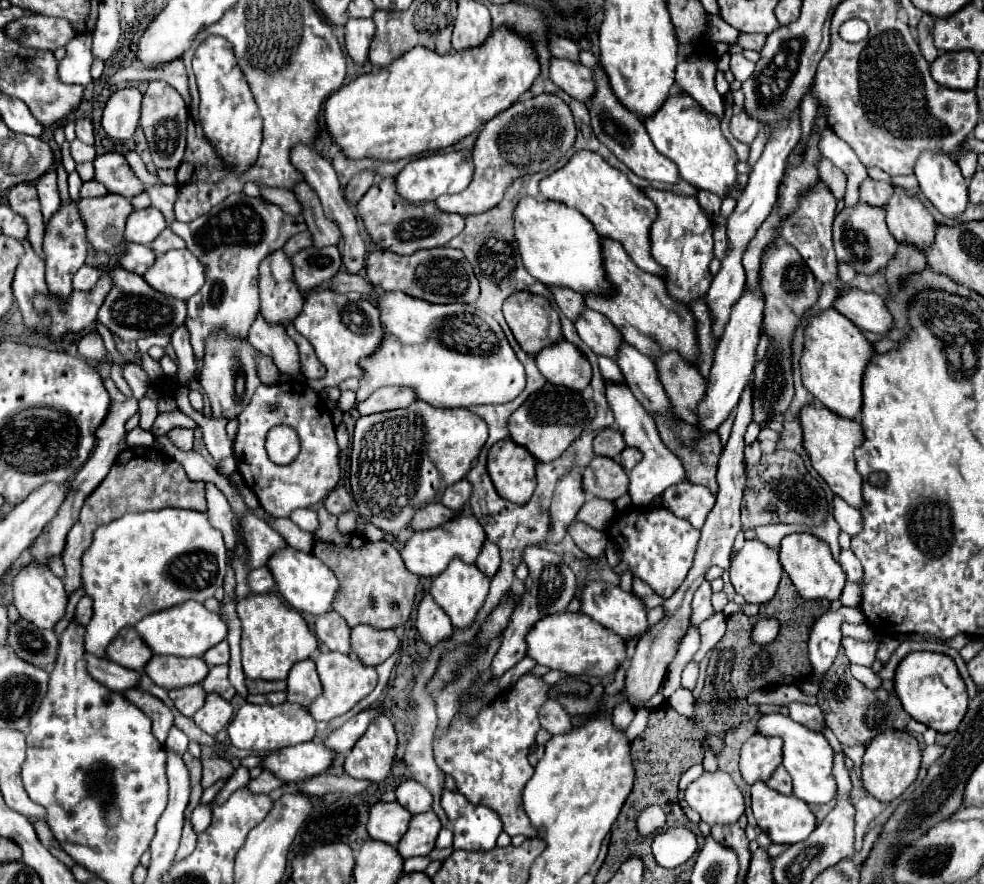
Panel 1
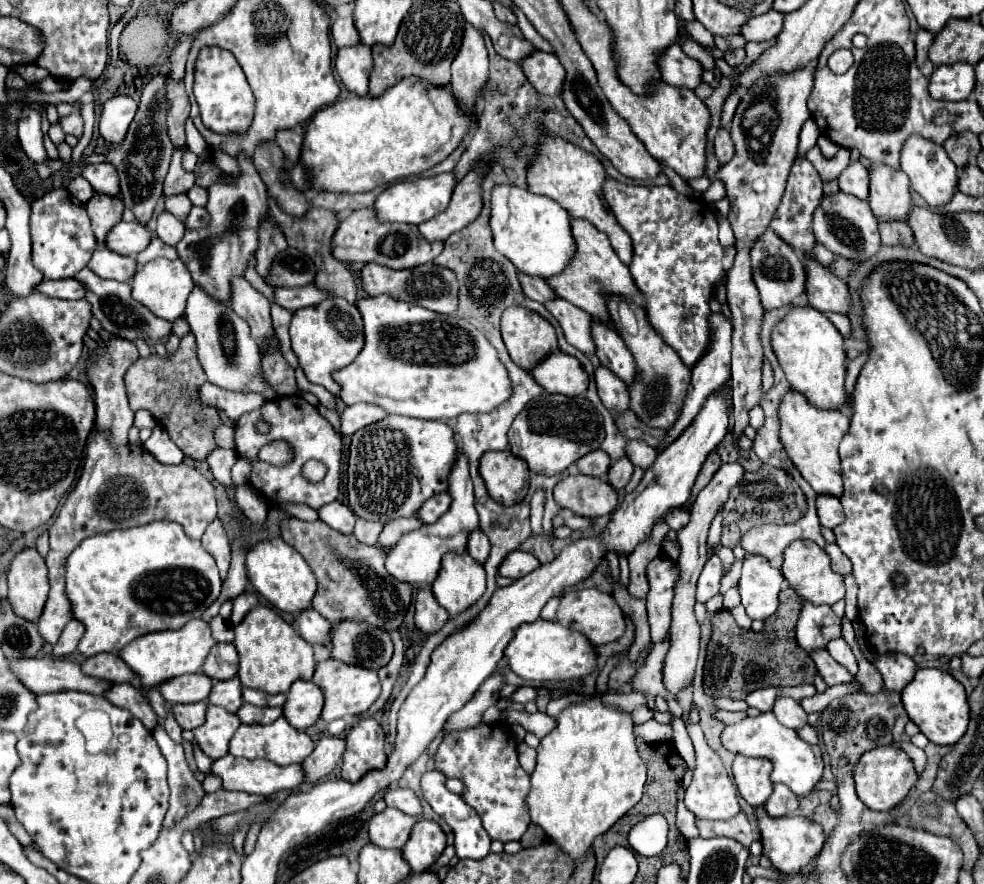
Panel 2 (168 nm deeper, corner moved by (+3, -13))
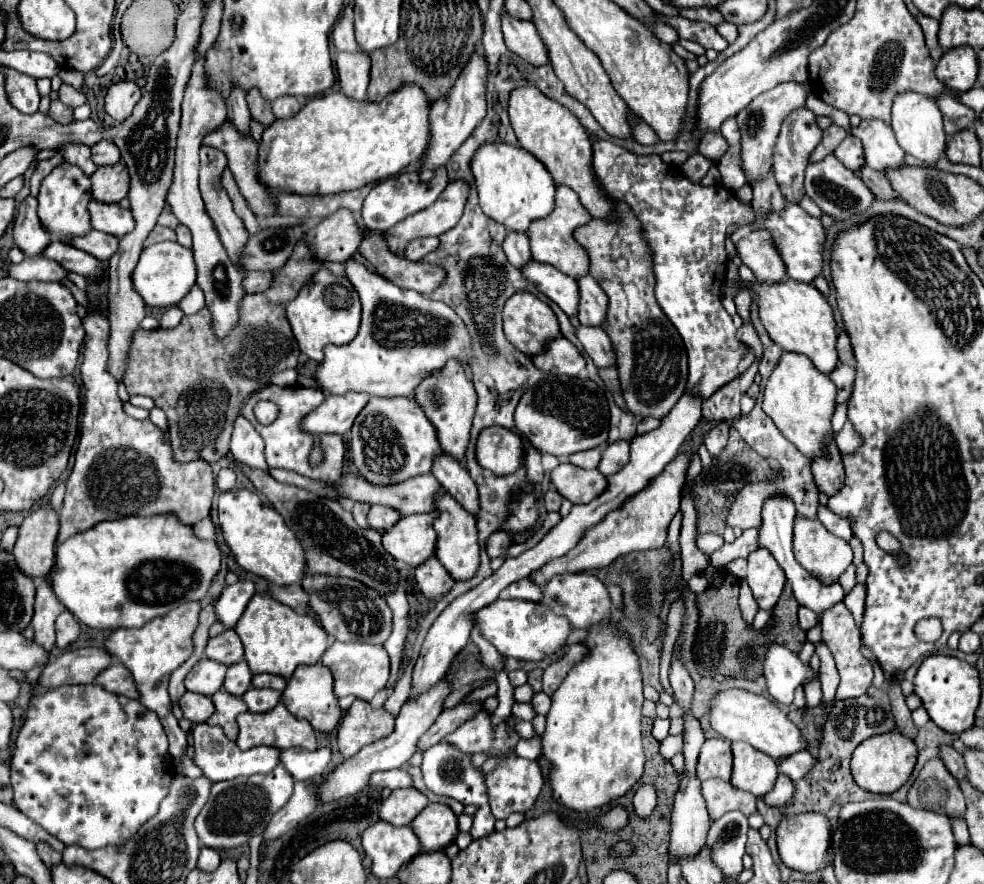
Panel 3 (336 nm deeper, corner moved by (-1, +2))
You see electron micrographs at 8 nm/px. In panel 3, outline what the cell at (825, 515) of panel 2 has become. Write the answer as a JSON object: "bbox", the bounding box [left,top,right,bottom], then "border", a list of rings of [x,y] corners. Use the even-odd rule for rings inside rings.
{"bbox":[812,438,844,496],"border":[[[834,438],[824,440],[824,450],[828,452],[828,458],[812,460],[812,474],[816,486],[828,496],[834,496],[844,482],[844,464]]]}

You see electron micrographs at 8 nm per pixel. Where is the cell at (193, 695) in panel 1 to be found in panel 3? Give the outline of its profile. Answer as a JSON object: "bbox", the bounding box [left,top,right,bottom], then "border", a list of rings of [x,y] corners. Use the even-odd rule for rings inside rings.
{"bbox":[180,692,214,724],"border":[[[186,692],[182,698],[180,698],[180,708],[184,712],[184,718],[190,720],[192,724],[202,724],[206,722],[212,712],[214,712],[214,704],[208,696],[202,696],[202,694],[194,694],[194,692]]]}

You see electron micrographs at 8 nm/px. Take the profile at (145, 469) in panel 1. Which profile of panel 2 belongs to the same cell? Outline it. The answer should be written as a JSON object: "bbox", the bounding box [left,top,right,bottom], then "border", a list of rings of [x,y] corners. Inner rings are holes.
{"bbox":[38,433,216,643],"border":[[[94,433],[86,463],[78,483],[68,495],[58,519],[50,527],[50,553],[46,557],[48,579],[50,579],[50,597],[44,607],[42,617],[38,619],[38,631],[46,643],[56,643],[64,625],[72,619],[72,603],[66,597],[64,581],[64,563],[72,549],[86,537],[108,533],[112,529],[130,529],[146,525],[150,521],[166,519],[176,521],[192,539],[200,539],[208,523],[216,517],[216,497],[210,481],[190,465],[162,465],[158,463],[144,447],[126,445],[120,449],[110,447],[108,435]]]}

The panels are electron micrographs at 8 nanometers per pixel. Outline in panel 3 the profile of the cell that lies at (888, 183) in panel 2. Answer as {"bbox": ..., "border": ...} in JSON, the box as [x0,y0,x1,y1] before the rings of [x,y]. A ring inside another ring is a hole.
{"bbox":[852,120,904,172],"border":[[[862,120],[860,126],[852,128],[852,136],[864,144],[866,164],[878,172],[898,168],[904,162],[904,150],[898,146],[890,124],[882,120]]]}

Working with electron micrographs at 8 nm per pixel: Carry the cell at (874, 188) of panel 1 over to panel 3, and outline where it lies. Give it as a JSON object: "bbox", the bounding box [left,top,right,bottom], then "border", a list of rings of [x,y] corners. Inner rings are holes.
{"bbox":[834,134,864,172],"border":[[[848,134],[848,136],[842,140],[842,144],[834,150],[834,154],[836,154],[836,158],[838,158],[840,162],[844,162],[844,166],[848,166],[848,168],[854,170],[854,172],[858,172],[860,166],[864,164],[862,144],[860,144],[860,140],[856,140],[856,136],[850,136],[850,134]]]}

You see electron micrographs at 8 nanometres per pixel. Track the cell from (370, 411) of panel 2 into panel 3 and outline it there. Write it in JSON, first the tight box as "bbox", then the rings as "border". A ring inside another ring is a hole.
{"bbox":[300,392,368,440],"border":[[[348,392],[344,396],[326,396],[326,400],[314,412],[304,416],[300,428],[314,436],[314,440],[320,440],[320,436],[324,434],[342,436],[352,428],[354,418],[366,406],[368,400],[368,394],[358,392]]]}

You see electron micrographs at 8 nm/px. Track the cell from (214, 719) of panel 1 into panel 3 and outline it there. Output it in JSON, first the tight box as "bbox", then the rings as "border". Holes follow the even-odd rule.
{"bbox":[208,690,246,740],"border":[[[218,690],[212,696],[212,702],[216,706],[216,712],[210,716],[208,724],[212,726],[220,726],[224,730],[224,734],[228,736],[228,740],[236,740],[238,736],[238,724],[236,724],[236,716],[246,712],[246,704],[242,698],[236,698],[224,690]]]}

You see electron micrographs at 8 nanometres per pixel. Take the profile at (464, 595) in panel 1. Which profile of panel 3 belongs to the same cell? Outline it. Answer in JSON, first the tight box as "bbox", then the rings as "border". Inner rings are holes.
{"bbox":[434,494,480,580],"border":[[[442,494],[440,498],[436,498],[434,502],[434,512],[438,512],[438,516],[434,518],[436,524],[436,534],[438,534],[438,542],[436,542],[436,558],[444,564],[444,568],[448,568],[450,576],[454,580],[468,580],[476,574],[478,564],[480,564],[480,546],[478,546],[478,534],[476,534],[476,518],[464,510],[452,496]]]}

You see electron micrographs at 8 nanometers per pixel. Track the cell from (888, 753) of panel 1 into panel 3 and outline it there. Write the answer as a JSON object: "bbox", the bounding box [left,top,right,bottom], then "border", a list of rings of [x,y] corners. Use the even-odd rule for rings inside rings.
{"bbox":[852,730,916,794],"border":[[[898,730],[890,734],[880,734],[864,740],[856,752],[852,754],[852,778],[854,782],[872,794],[892,794],[900,786],[906,784],[906,780],[912,776],[914,764],[916,764],[916,746],[908,736],[902,736]]]}

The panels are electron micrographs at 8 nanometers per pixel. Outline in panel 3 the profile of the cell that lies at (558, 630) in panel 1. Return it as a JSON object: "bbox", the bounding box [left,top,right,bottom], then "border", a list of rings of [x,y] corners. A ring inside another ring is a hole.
{"bbox":[474,600,572,660],"border":[[[496,600],[474,614],[474,626],[502,656],[518,660],[544,660],[556,654],[556,650],[566,644],[566,636],[572,630],[566,618],[556,616],[540,602],[528,600]]]}

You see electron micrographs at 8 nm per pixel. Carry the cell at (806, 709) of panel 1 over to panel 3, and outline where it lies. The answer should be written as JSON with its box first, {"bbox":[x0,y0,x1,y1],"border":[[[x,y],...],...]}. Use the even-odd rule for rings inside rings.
{"bbox":[764,642,816,704],"border":[[[776,642],[768,644],[768,648],[766,648],[764,672],[766,672],[768,692],[780,704],[792,704],[794,688],[800,686],[802,680],[816,678],[816,672],[810,666],[806,666],[786,646],[776,644]]]}

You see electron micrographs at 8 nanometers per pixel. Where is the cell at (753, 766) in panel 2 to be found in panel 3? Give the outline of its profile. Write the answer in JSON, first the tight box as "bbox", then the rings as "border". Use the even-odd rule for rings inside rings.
{"bbox":[730,742,778,796],"border":[[[732,742],[732,754],[734,768],[730,782],[734,788],[750,792],[754,796],[764,796],[772,790],[778,770],[776,762],[768,754],[752,748],[746,742]]]}

